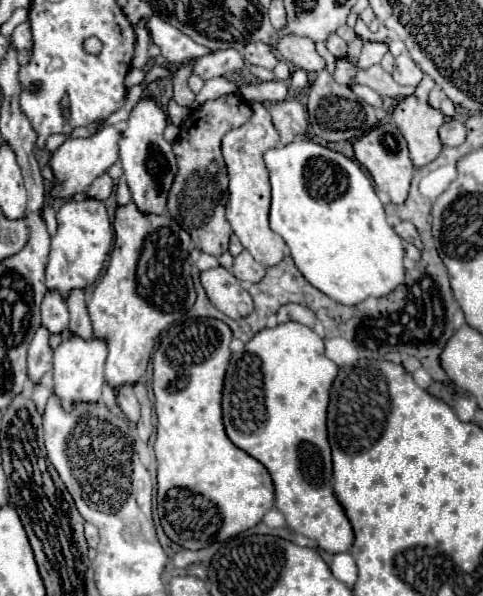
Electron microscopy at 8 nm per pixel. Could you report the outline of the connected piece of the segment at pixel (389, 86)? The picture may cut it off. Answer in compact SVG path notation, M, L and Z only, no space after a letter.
M352 65L352 81L360 83L360 85L368 85L376 93L380 93L382 97L392 97L392 99L404 99L414 93L412 87L398 85L392 79L392 75L386 73L380 65L372 65L368 71L362 71L356 65Z

